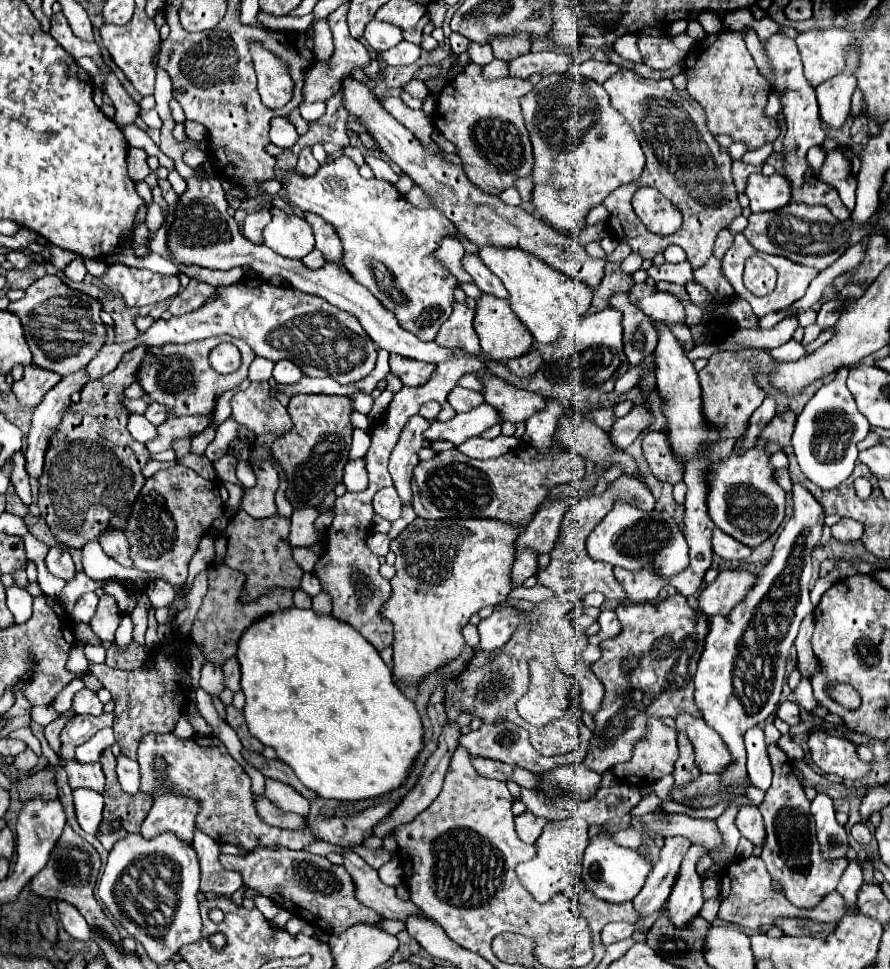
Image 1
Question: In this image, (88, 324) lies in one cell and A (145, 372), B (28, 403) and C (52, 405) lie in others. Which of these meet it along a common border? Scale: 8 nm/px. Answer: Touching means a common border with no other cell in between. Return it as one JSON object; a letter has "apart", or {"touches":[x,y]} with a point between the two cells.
{"A":"apart","B":{"touches":[47,370]},"C":{"touches":[73,372]}}

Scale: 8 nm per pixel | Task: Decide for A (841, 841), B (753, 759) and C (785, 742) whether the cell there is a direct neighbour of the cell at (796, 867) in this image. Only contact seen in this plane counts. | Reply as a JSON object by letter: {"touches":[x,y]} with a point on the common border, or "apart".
{"A":{"touches":[818,841]},"B":{"touches":[771,769]},"C":{"touches":[784,752]}}

